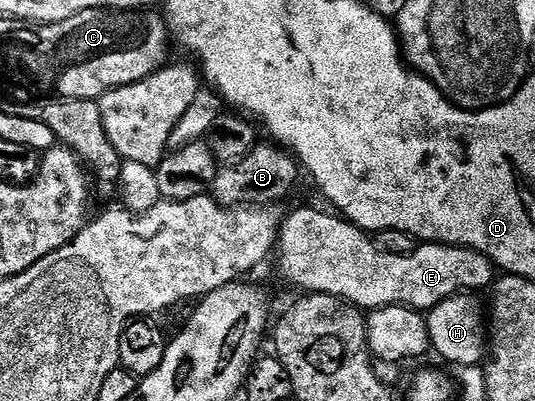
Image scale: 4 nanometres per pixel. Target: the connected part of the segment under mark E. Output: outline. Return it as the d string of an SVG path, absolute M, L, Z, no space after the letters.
M295 210L290 215L284 217L282 226L279 227L279 241L277 243L277 258L279 254L279 274L291 286L296 286L299 292L308 294L328 294L329 296L341 298L346 302L364 311L380 310L383 306L409 306L413 310L420 312L430 312L435 306L441 304L442 301L449 300L455 295L462 295L464 292L477 292L475 290L483 290L492 285L497 278L497 268L486 258L481 252L470 250L468 246L444 246L441 242L429 242L426 244L416 245L415 250L411 254L390 254L379 247L378 241L368 231L360 230L358 226L354 226L352 222L348 222L342 216L336 216L334 213L322 214L319 210Z

